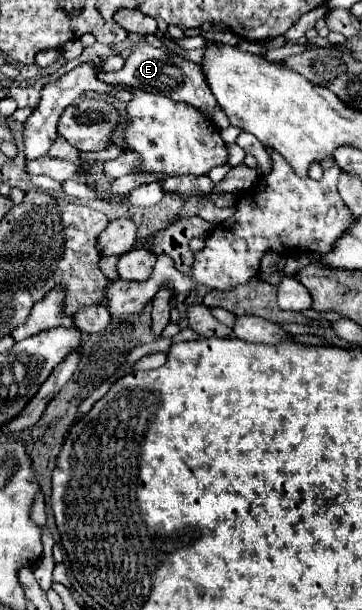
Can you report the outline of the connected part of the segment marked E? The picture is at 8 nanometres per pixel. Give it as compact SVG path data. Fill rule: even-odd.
M139 42L135 52L125 60L125 66L117 72L99 72L97 78L101 78L107 84L127 84L133 86L137 90L145 90L151 94L165 94L177 102L187 102L199 110L209 110L215 112L217 108L217 100L211 94L211 88L205 80L203 74L203 66L189 62L189 60L181 60L181 58L167 58L167 54L159 48L149 46L147 42Z

